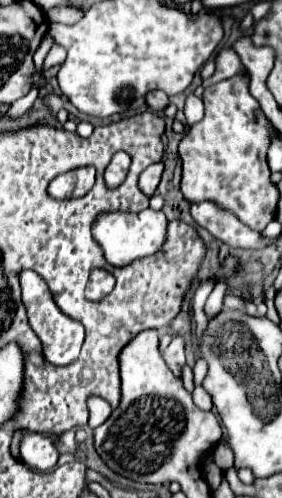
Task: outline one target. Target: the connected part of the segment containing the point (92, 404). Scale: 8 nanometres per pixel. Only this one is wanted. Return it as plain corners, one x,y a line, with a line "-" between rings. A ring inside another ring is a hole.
89,397
87,407
89,407
89,427
91,429
99,427
103,423
103,419
107,419
111,415
111,405
105,403
101,397

